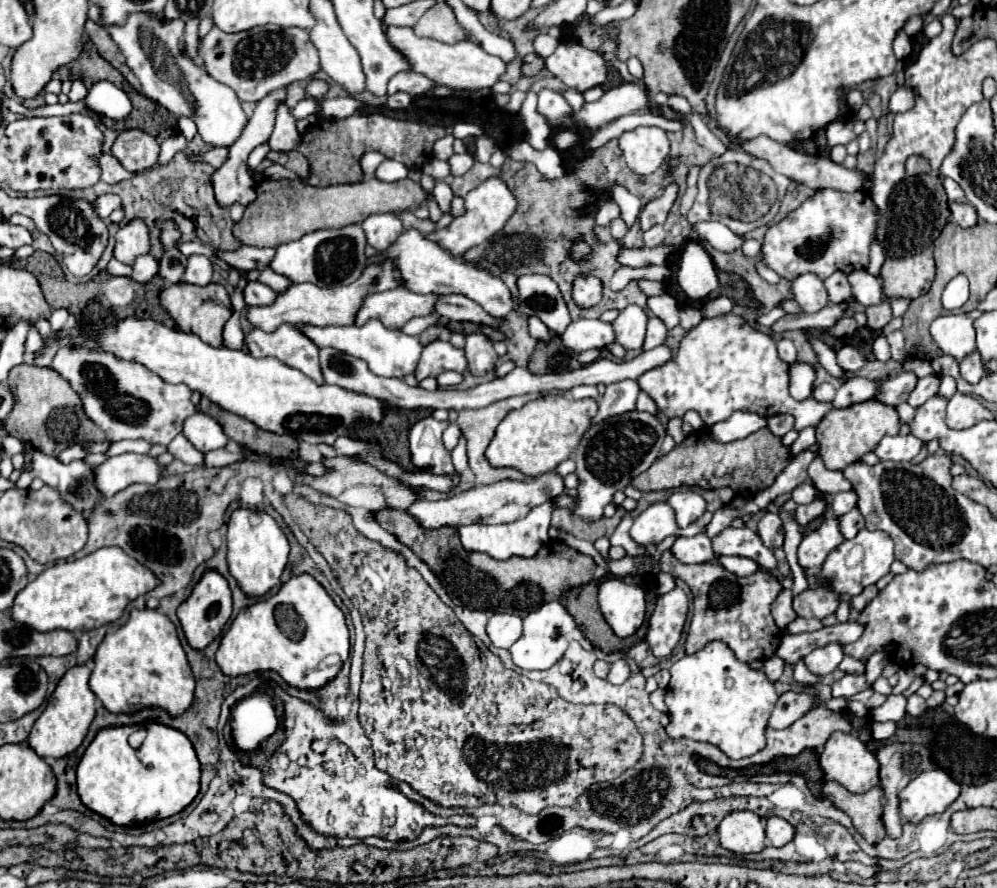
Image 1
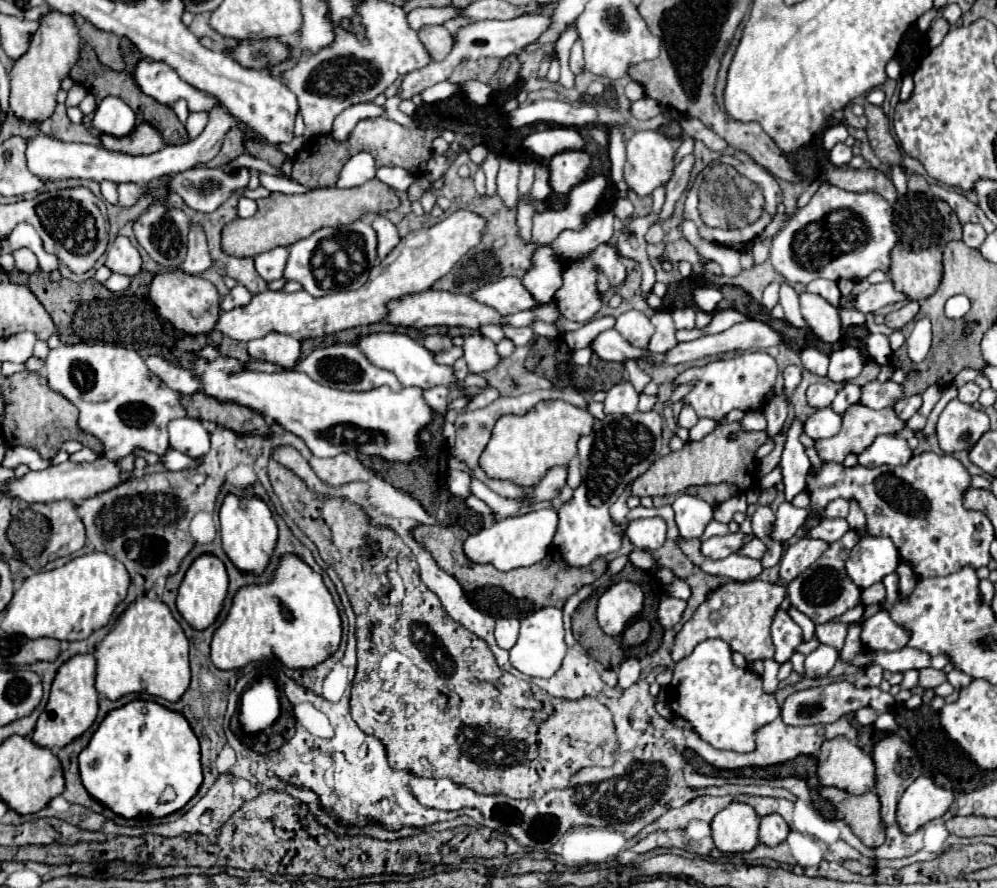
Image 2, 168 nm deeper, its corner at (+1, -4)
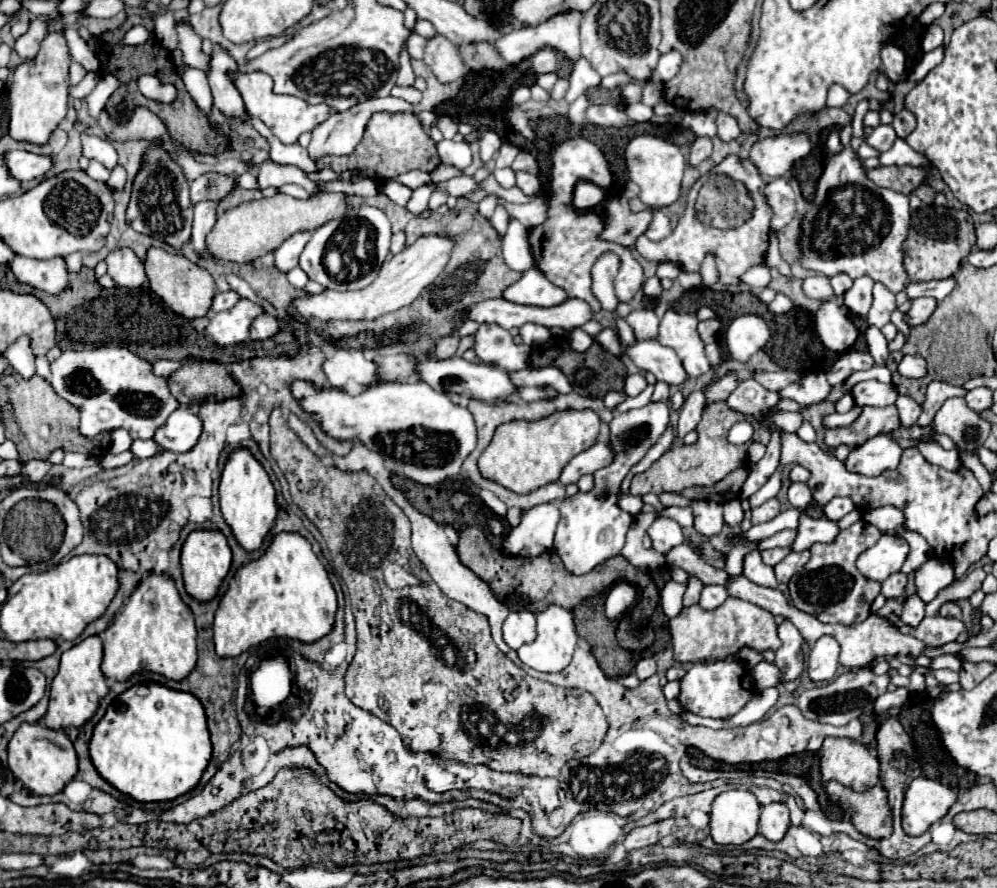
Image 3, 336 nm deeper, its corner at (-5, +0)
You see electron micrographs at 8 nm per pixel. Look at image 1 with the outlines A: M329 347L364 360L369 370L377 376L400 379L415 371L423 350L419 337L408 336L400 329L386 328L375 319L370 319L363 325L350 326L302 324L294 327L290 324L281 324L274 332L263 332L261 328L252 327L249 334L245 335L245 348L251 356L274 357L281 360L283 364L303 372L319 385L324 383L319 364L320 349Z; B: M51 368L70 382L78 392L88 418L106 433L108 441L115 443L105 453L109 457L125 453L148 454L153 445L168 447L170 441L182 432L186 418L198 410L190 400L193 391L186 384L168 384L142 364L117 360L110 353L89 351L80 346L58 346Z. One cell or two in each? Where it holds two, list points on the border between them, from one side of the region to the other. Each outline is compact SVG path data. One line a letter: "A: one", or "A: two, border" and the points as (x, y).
A: two, border (294, 327), (299, 329), (319, 349)
B: two, border (115, 443), (124, 438), (140, 438), (153, 444)

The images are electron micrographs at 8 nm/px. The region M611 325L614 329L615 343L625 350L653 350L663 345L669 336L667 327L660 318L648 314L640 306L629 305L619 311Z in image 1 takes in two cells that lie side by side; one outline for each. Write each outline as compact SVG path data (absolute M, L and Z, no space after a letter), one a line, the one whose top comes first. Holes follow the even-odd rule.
M629 305L619 311L611 325L614 329L615 343L625 350L643 348L649 314L640 306Z
M649 314L645 340L643 342L643 348L641 348L642 351L653 350L654 348L663 345L668 336L669 331L662 323L662 320L654 315Z

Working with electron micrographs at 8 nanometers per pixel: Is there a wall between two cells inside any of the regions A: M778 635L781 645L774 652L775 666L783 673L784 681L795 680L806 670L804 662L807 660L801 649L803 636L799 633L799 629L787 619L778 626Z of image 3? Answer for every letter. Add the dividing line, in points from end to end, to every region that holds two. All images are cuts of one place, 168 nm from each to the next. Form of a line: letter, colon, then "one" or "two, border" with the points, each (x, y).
A: one

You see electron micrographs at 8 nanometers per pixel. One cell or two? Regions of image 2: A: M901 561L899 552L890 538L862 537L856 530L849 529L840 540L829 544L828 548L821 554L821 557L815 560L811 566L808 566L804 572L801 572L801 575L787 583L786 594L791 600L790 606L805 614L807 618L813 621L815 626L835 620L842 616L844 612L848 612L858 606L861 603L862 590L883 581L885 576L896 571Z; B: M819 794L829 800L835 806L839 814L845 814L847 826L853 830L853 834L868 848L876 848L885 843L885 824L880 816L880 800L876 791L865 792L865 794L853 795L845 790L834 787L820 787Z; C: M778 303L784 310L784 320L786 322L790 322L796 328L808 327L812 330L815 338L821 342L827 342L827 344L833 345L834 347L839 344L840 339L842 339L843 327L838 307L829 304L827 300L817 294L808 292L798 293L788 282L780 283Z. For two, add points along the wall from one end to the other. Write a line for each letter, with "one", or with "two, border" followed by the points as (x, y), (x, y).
A: two, border (861, 536), (850, 549), (844, 565), (850, 578), (862, 589)
B: one
C: two, border (800, 293), (800, 314), (808, 326)

